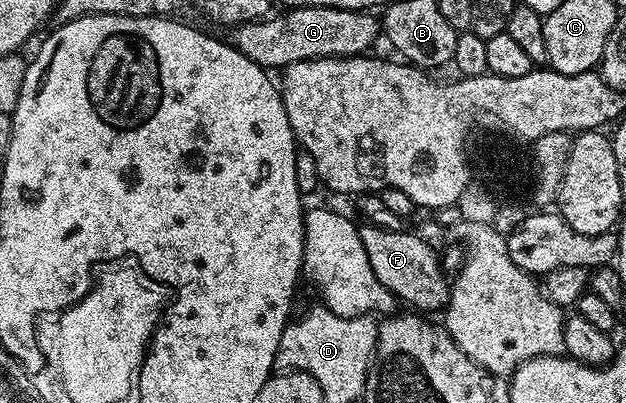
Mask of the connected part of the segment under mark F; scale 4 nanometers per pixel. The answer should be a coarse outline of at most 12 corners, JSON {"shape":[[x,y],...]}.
{"shape":[[368,223],[373,273],[419,311],[450,303],[452,282],[429,242]]}

